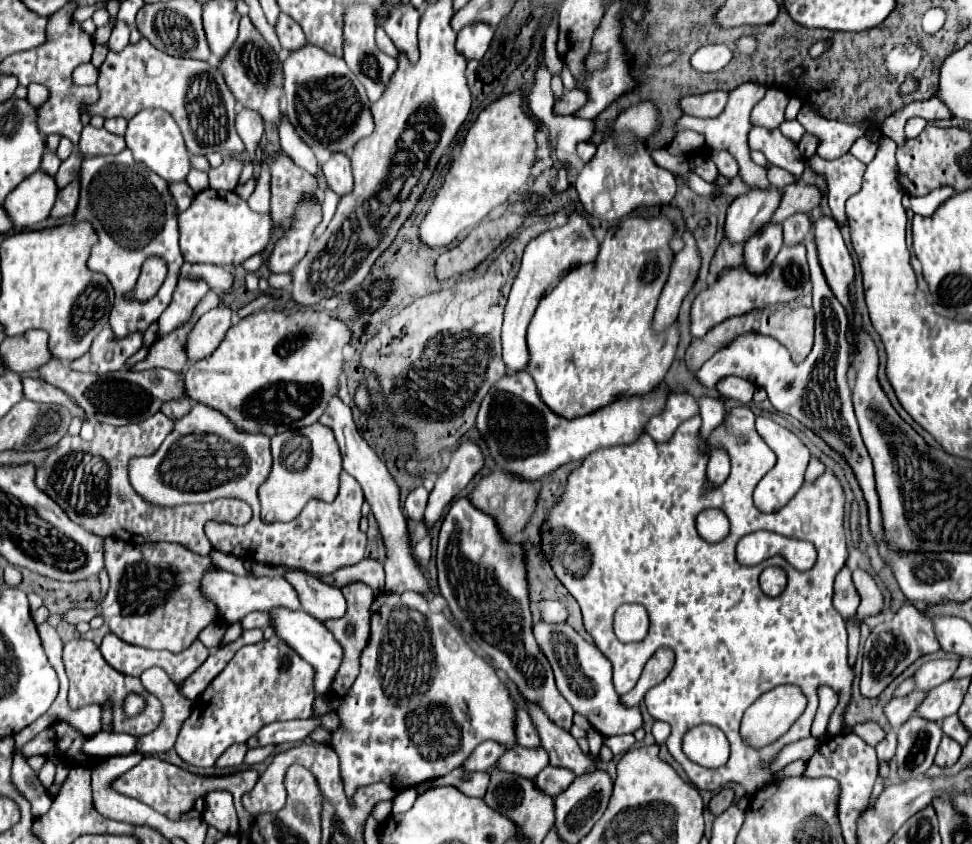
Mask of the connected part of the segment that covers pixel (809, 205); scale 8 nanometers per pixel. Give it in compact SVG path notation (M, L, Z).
M792 183L788 187L784 187L782 191L782 201L780 207L774 213L774 221L782 223L786 217L794 215L794 213L810 213L814 207L818 207L820 203L820 189L814 185L806 185L806 183Z

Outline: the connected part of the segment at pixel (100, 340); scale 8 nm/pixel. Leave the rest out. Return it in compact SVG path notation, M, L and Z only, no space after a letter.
M104 327L94 339L90 351L80 359L72 361L70 367L82 373L108 373L124 367L126 359L142 347L142 333L116 339L110 327Z

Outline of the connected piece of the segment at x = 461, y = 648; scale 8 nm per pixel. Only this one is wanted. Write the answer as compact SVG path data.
M406 591L402 595L384 593L374 599L374 603L372 603L372 631L370 631L370 641L360 655L360 675L356 677L348 695L344 697L344 701L338 709L338 719L340 719L340 727L336 731L332 731L330 746L340 759L340 777L344 781L344 791L348 797L352 797L358 787L366 787L366 785L372 785L378 781L386 783L388 787L394 787L394 791L400 791L400 789L416 787L416 785L420 785L428 779L434 779L434 777L442 777L442 775L450 773L452 769L460 767L462 761L472 753L472 749L484 741L496 741L506 749L516 745L516 733L514 733L516 731L516 705L510 697L510 691L496 675L496 669L490 663L486 663L482 657L478 657L470 649L470 645L464 641L462 633L442 613L432 613L428 609L428 601L420 593L414 593L414 591Z

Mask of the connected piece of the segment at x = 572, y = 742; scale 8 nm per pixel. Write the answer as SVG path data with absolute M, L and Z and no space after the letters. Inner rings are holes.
M528 703L528 705L530 705L530 717L540 733L542 747L546 749L552 767L570 769L574 775L584 775L584 771L596 769L592 757L582 753L576 739L568 731L548 721L546 715L538 707L534 707L534 703Z

